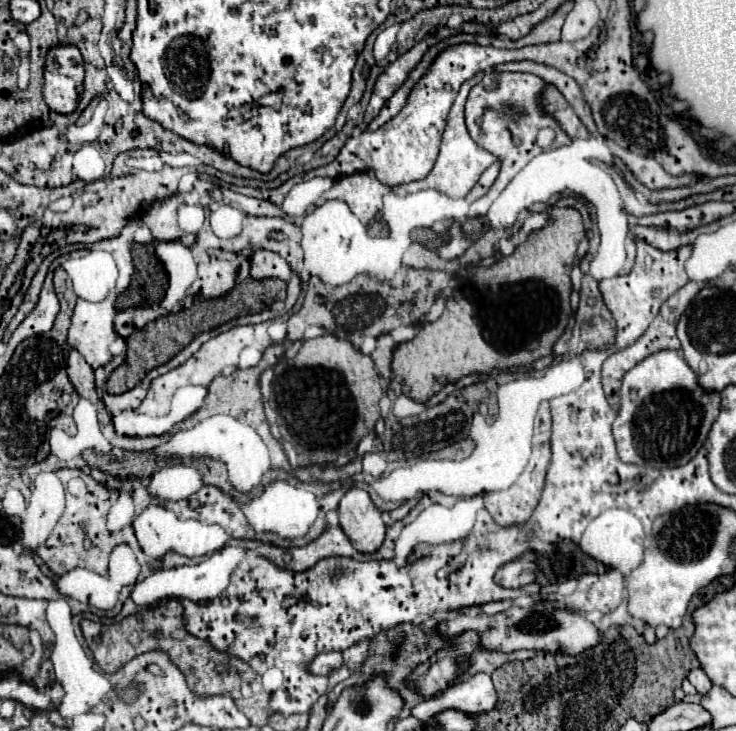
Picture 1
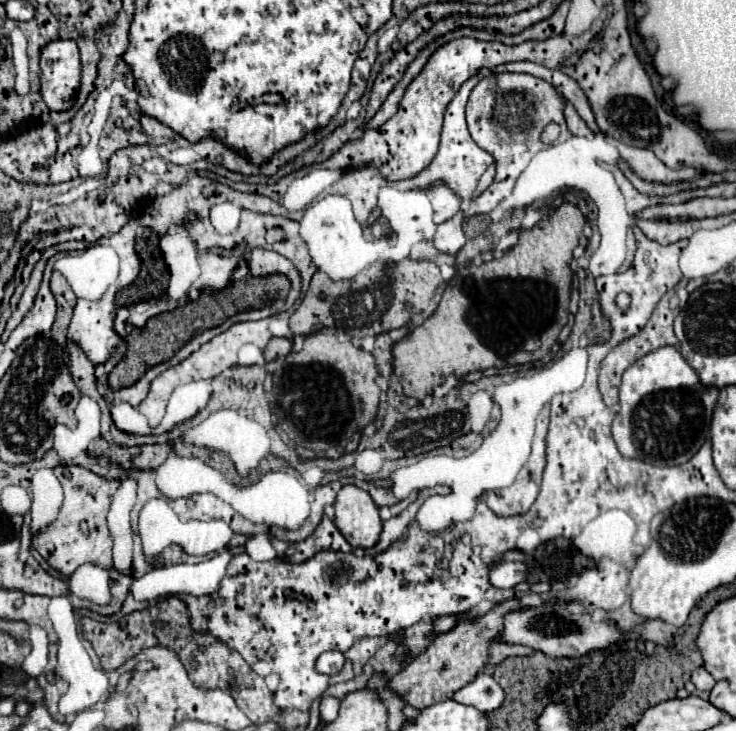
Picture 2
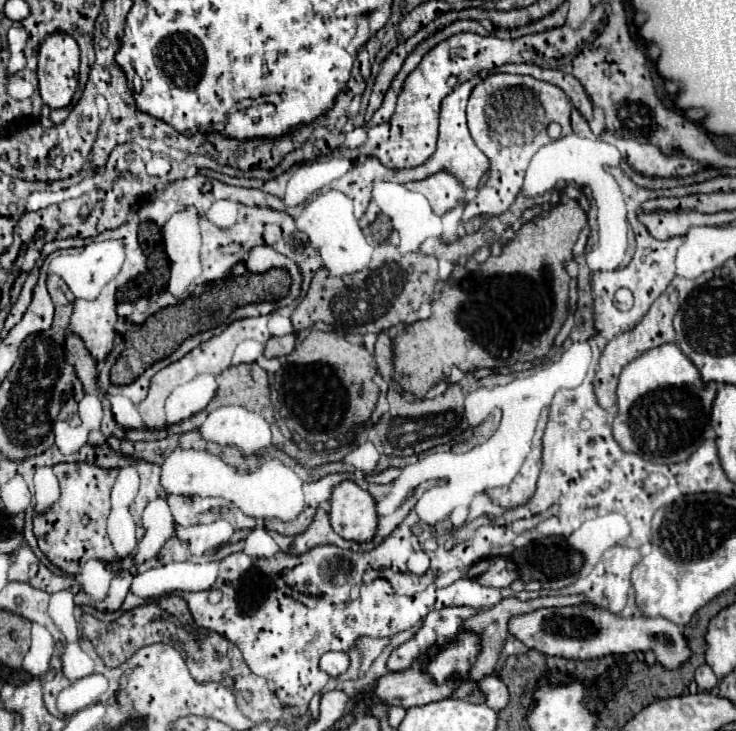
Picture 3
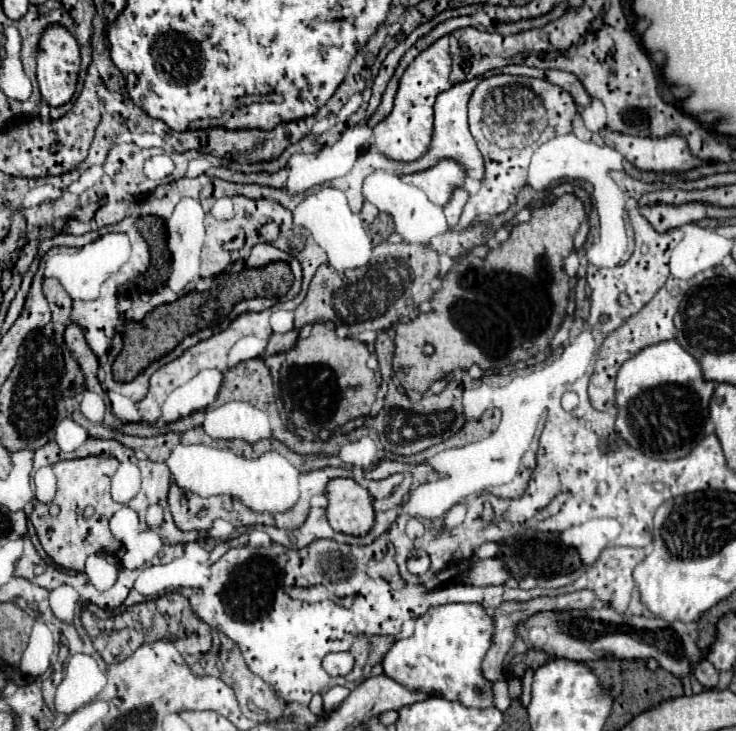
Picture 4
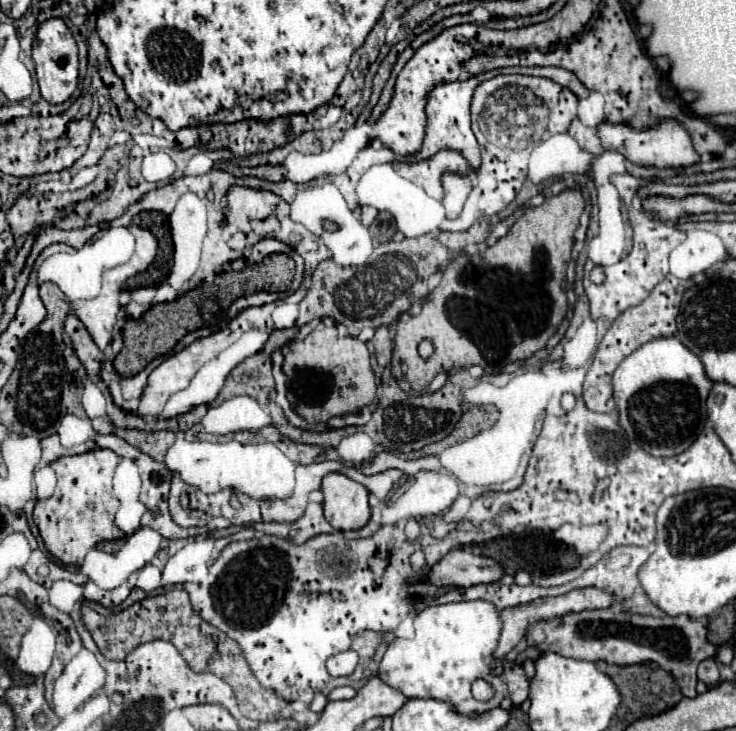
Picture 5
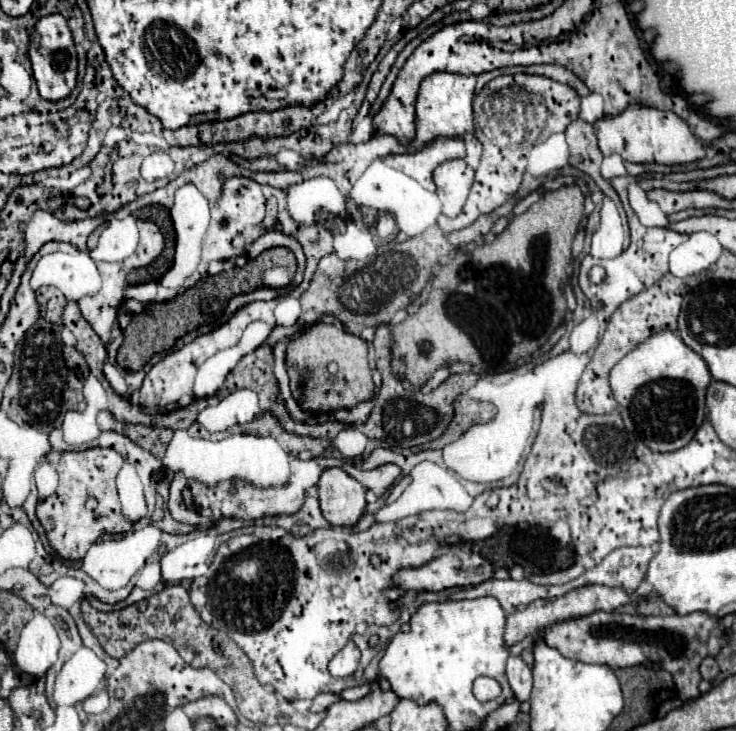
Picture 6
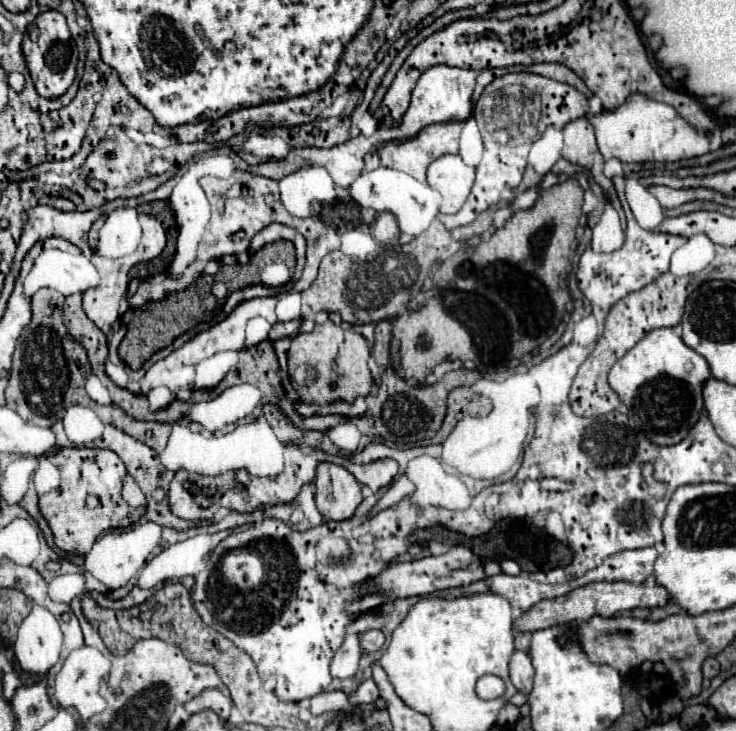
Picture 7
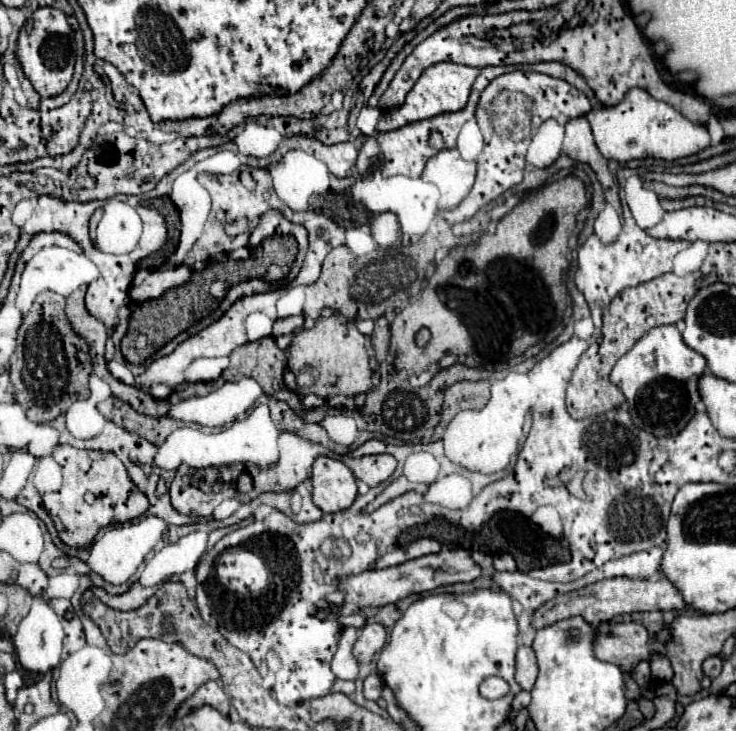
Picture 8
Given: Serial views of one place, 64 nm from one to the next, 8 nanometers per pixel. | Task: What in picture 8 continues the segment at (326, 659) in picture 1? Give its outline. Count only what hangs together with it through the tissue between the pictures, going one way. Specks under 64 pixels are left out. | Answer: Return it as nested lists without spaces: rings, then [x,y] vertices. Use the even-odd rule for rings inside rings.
[[[346,628],[342,632],[338,652],[334,654],[334,660],[332,660],[332,672],[336,678],[342,678],[342,680],[358,678],[358,660],[352,654],[352,646],[354,646],[356,638],[358,638],[356,628]]]

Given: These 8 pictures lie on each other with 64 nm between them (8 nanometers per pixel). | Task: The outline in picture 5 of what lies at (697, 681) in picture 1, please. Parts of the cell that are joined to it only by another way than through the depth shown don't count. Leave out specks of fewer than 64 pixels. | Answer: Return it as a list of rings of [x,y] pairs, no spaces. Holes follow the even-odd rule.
[[[706,658],[704,662],[700,662],[700,666],[698,666],[698,680],[702,680],[708,688],[712,688],[712,686],[716,686],[720,682],[718,666],[716,666],[714,658]]]

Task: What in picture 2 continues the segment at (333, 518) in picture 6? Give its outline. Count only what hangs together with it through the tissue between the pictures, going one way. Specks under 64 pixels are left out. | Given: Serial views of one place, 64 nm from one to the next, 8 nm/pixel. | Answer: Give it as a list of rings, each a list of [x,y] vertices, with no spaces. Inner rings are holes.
[[[344,486],[336,498],[334,524],[352,548],[372,548],[382,532],[378,506],[370,494],[358,486]]]

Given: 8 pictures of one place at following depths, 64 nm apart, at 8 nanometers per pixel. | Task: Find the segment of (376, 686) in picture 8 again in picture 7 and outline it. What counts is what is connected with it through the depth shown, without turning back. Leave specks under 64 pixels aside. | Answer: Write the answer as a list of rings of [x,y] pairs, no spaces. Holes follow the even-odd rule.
[[[372,678],[364,680],[364,682],[350,694],[352,706],[356,706],[356,704],[372,704],[376,698],[378,698],[378,688],[376,688],[376,682],[374,682]]]

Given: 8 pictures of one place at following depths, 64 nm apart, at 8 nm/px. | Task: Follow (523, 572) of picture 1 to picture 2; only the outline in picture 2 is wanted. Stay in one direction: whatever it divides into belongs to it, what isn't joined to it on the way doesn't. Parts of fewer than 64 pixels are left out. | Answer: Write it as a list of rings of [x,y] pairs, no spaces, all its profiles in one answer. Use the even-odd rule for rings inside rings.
[[[500,562],[490,572],[490,582],[496,588],[514,588],[528,576],[528,566],[524,562]]]

